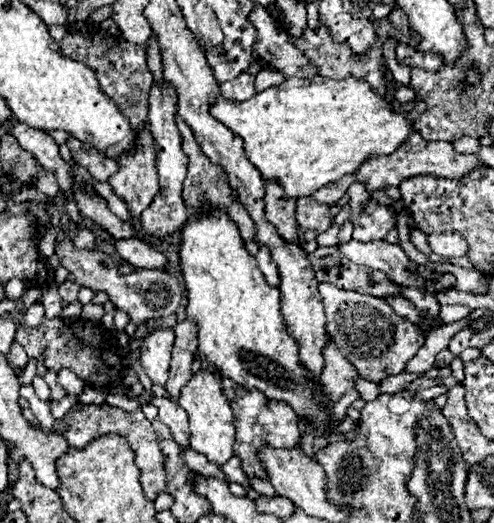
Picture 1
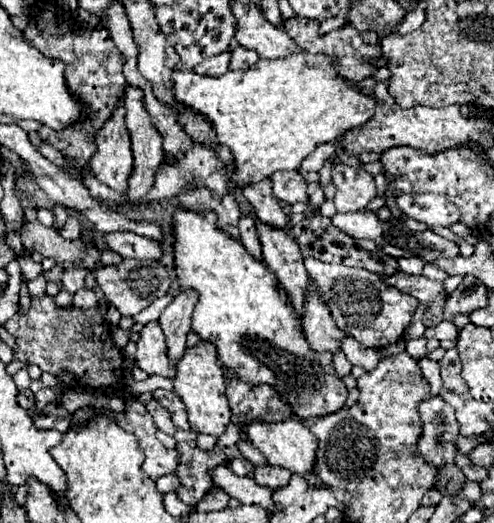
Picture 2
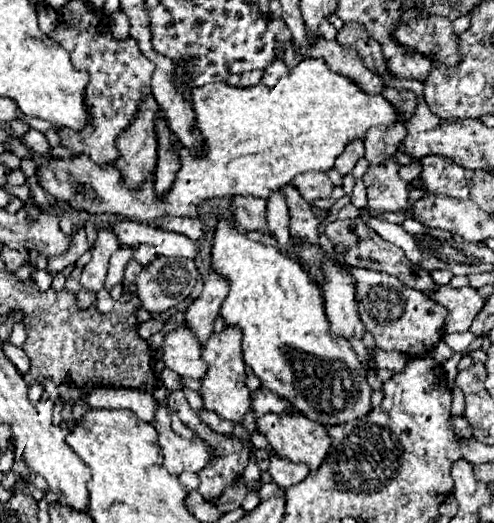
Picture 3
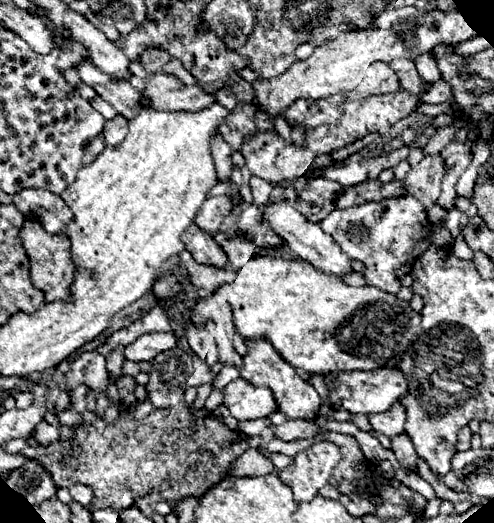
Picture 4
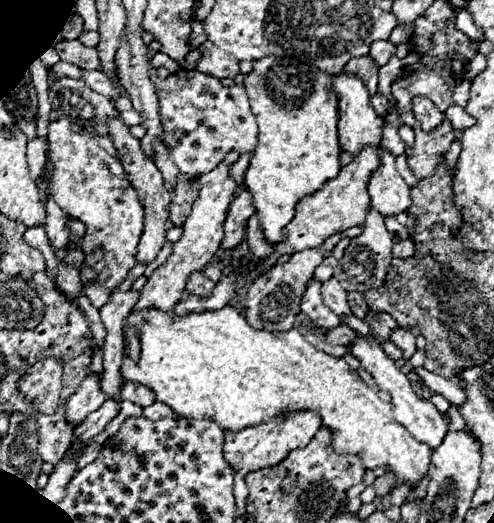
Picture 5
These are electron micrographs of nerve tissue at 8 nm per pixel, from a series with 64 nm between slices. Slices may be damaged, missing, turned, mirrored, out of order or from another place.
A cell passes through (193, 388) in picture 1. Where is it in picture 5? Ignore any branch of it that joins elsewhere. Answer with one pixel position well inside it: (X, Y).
(342, 201)

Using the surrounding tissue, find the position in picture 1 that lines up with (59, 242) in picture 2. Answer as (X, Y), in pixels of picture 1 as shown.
(75, 250)

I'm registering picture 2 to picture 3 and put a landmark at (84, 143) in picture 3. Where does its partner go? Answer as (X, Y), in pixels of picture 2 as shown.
(58, 137)

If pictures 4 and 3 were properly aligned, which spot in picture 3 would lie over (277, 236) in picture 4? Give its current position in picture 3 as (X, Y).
(319, 253)

